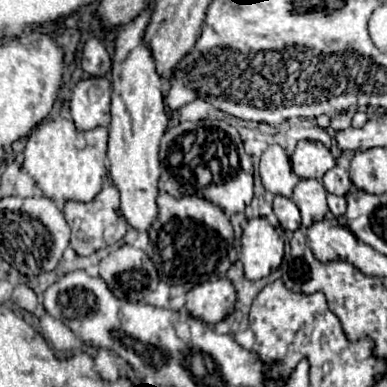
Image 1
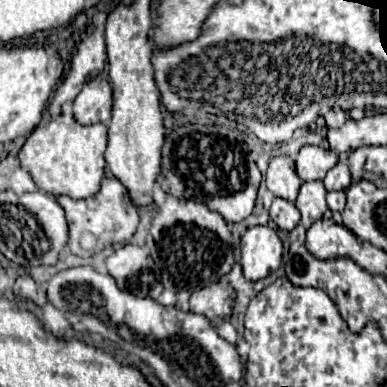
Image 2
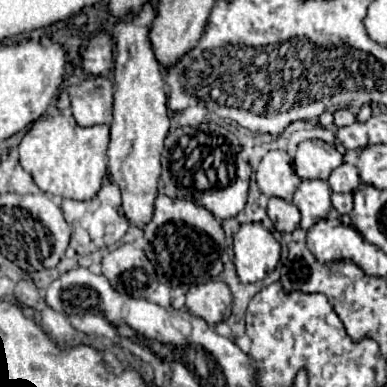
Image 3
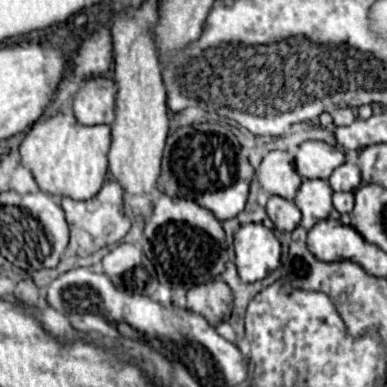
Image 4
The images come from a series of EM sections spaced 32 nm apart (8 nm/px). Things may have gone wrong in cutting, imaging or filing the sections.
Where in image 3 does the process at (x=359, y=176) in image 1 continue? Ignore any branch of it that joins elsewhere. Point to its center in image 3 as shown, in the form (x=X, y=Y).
(x=386, y=167)

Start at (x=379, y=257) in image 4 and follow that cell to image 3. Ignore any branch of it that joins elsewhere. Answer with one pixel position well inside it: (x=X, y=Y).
(x=330, y=241)

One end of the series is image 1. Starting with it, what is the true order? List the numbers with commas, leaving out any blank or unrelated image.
1, 3, 4, 2

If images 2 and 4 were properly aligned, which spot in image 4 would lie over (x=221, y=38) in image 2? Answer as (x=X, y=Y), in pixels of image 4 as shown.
(x=215, y=39)

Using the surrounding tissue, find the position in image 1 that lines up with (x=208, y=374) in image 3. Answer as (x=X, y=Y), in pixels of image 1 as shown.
(x=205, y=374)

